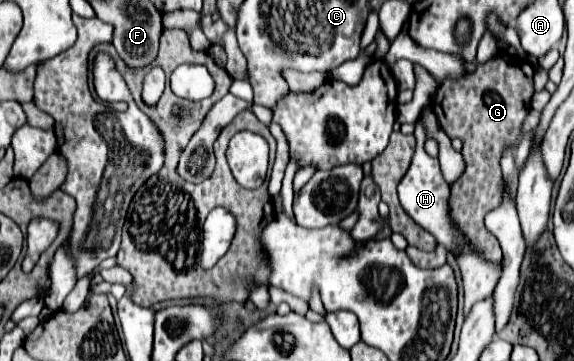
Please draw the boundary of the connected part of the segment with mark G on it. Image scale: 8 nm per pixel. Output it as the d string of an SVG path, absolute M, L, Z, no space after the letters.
M497 53L485 65L479 65L475 73L467 73L461 81L445 81L439 87L439 105L435 105L437 119L449 137L463 141L463 157L467 169L461 179L451 185L451 209L453 219L467 237L483 249L485 257L501 261L501 245L493 233L487 231L483 217L497 209L503 199L503 175L499 159L507 149L515 149L521 139L523 121L529 115L533 99L533 67L529 61L515 55Z

